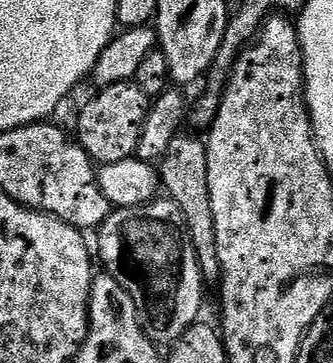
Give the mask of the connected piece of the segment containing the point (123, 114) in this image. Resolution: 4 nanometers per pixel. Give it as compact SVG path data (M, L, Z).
M134 82L113 84L95 93L78 116L77 143L99 165L135 159L152 107L151 97L146 96L144 90L140 90Z

